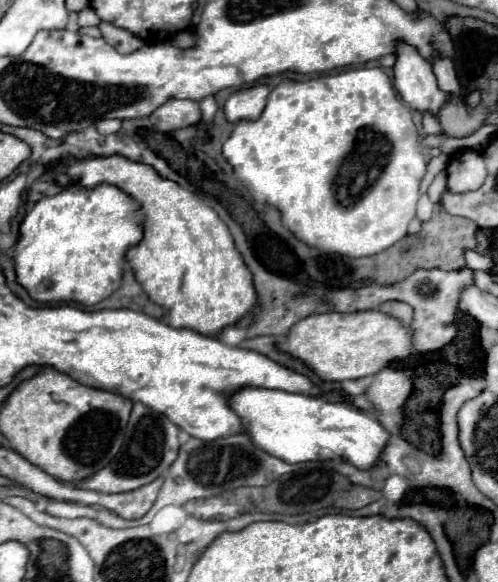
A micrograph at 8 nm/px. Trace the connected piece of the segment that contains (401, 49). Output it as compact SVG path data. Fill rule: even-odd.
M404 40L396 42L394 56L394 88L402 100L414 110L432 110L436 114L448 102L448 94L436 88L432 64L418 52L418 48L406 44Z

